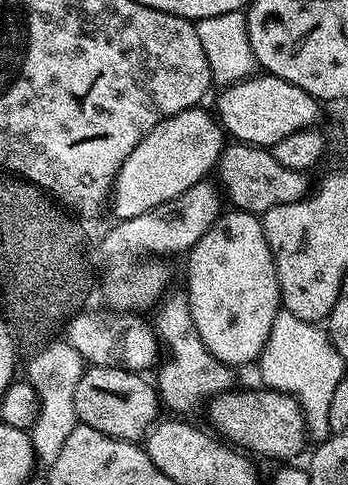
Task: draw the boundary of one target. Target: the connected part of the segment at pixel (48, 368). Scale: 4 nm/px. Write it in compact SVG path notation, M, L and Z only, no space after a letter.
M53 338L44 346L38 347L37 352L29 360L27 379L35 386L37 396L41 400L41 409L37 421L33 424L31 435L33 451L45 462L51 462L63 450L63 442L67 434L79 423L75 414L75 386L87 364L68 343L65 338Z

